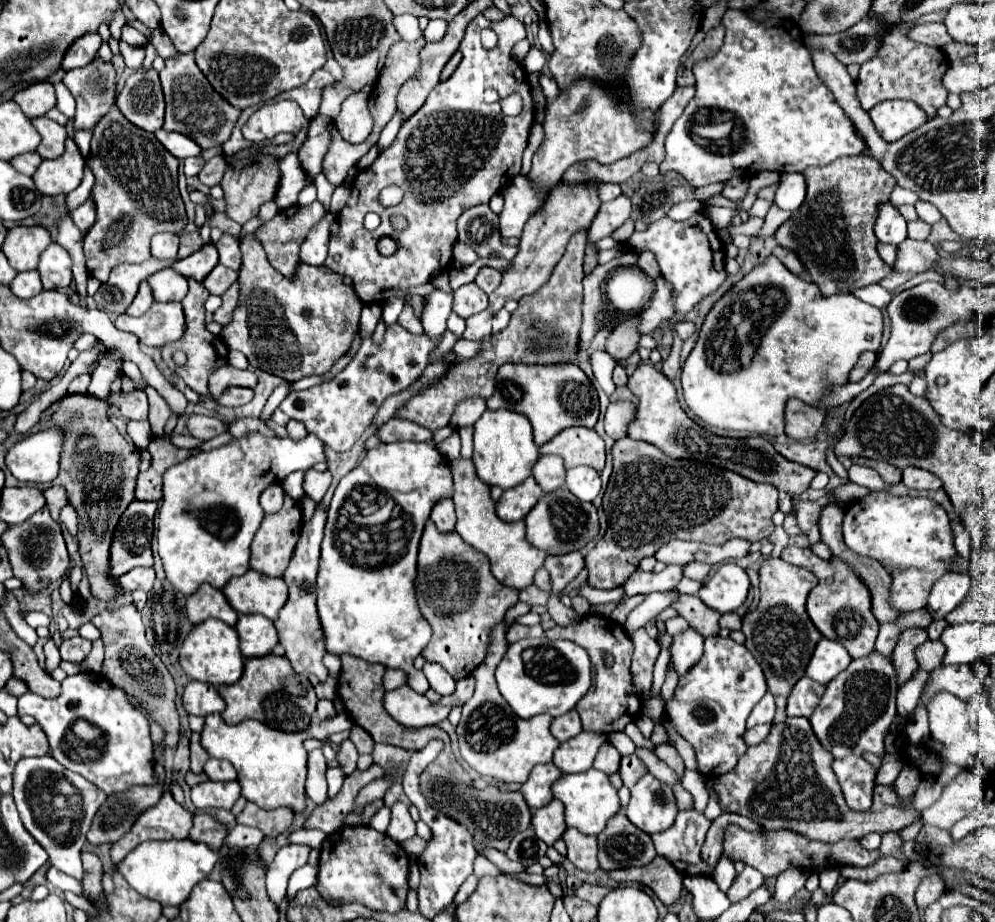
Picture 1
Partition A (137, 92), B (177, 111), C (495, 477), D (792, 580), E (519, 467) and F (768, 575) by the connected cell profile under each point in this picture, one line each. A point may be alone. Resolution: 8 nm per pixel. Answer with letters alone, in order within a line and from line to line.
A
B
C E
D F

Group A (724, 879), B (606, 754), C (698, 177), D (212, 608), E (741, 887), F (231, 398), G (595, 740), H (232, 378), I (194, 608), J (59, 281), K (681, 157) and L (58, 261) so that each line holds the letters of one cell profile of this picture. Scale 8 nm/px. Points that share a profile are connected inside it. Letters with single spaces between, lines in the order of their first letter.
A
B
C K
D I
E
F
G
H
J L

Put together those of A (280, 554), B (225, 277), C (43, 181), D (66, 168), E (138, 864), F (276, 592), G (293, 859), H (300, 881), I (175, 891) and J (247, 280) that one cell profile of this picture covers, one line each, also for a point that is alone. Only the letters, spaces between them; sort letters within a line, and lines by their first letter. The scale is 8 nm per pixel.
A
B
C D
E I
F
G
H
J

